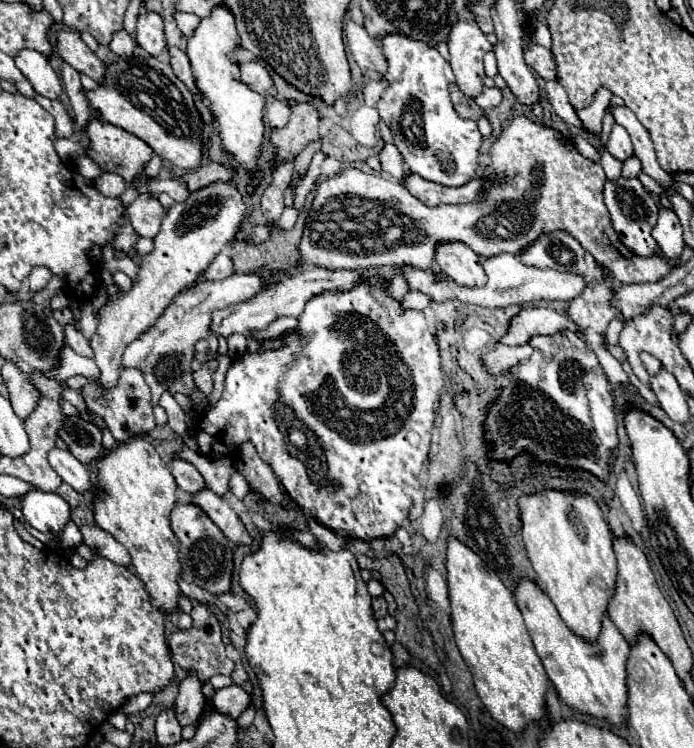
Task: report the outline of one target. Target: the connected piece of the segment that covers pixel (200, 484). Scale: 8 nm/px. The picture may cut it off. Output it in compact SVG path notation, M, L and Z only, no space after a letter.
M174 460L172 462L172 474L176 478L176 484L178 488L194 494L198 490L202 490L206 484L204 484L204 478L200 476L200 472L186 460Z

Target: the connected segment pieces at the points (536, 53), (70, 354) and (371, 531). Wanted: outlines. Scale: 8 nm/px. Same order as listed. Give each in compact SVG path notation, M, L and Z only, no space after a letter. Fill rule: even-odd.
M526 44L524 46L524 60L526 64L538 72L544 80L554 80L556 78L556 72L554 72L554 58L552 58L552 52L548 48L542 48L538 44Z
M66 342L62 344L58 364L54 368L50 368L48 372L40 372L40 374L46 378L52 378L52 380L58 380L58 382L64 382L72 376L84 376L92 382L100 380L100 370L98 370L94 358L86 358L86 356L76 354Z
M380 280L376 286L370 286L368 282L362 282L358 286L354 286L352 290L342 290L342 292L322 292L318 296L314 296L314 300L310 300L304 308L304 312L298 316L298 330L294 334L300 334L302 340L290 340L290 336L286 336L286 344L280 348L280 350L268 350L264 354L258 354L256 348L260 344L260 340L254 340L254 338L248 338L248 350L244 352L244 356L240 360L236 360L230 370L226 372L226 382L224 382L224 392L222 392L222 398L208 410L208 414L200 420L198 424L198 430L196 430L196 436L198 436L198 444L200 444L200 452L206 456L206 458L220 458L220 456L232 456L242 442L250 440L254 442L258 454L262 456L262 460L266 460L274 474L278 476L282 488L286 490L286 494L298 504L302 506L304 510L308 510L320 524L332 528L332 530L346 530L346 532L352 532L358 540L364 540L364 542L370 542L370 540L380 540L380 538L388 538L404 518L408 518L410 514L410 508L412 508L412 496L410 492L412 490L418 490L420 488L420 472L422 472L422 466L424 462L428 460L428 450L430 450L430 438L432 438L432 428L434 428L434 408L436 408L436 402L442 394L442 386L444 386L444 374L442 374L442 366L440 366L440 354L438 354L438 344L436 344L436 338L430 334L428 330L428 324L426 324L426 318L422 312L418 310L402 310L398 300L390 298L386 294L386 288L388 284L384 280ZM282 400L284 404L288 404L296 416L310 428L318 434L318 440L324 448L324 454L326 454L326 464L328 464L328 480L334 484L334 486L320 486L320 484L314 484L310 482L310 472L308 468L300 462L300 460L294 460L290 458L288 450L286 450L286 444L284 444L284 436L280 434L278 430L278 424L276 424L276 416L274 416L274 404Z

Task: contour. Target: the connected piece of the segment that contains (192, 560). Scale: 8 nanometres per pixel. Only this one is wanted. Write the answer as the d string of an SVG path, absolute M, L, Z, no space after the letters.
M176 504L170 514L172 530L180 542L180 564L182 572L188 576L194 576L194 580L200 588L222 594L230 590L230 578L232 578L232 542L222 534L222 530L196 506L192 504Z

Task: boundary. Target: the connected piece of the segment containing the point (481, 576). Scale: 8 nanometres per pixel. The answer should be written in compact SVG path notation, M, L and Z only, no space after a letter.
M454 536L448 538L446 570L454 640L474 676L474 686L492 718L520 732L530 720L542 718L548 676L514 596L498 574L470 546Z

